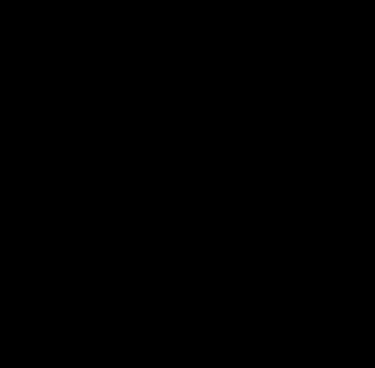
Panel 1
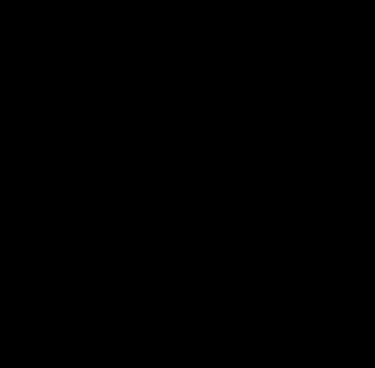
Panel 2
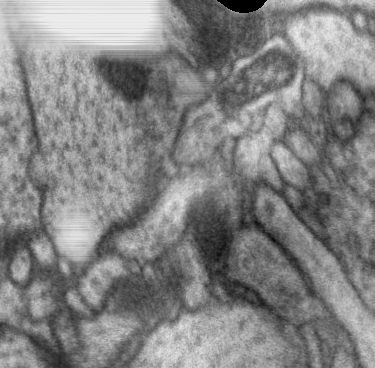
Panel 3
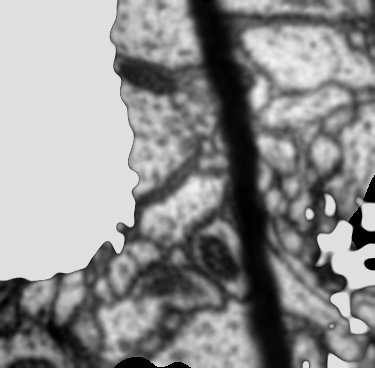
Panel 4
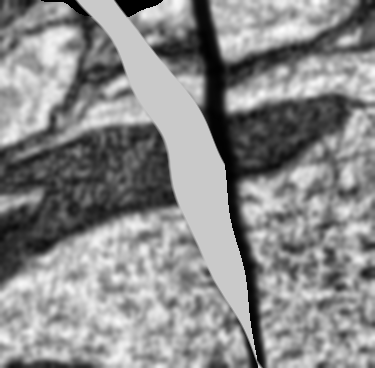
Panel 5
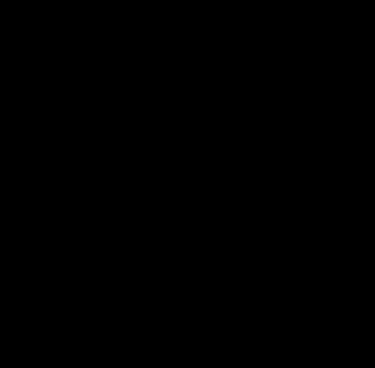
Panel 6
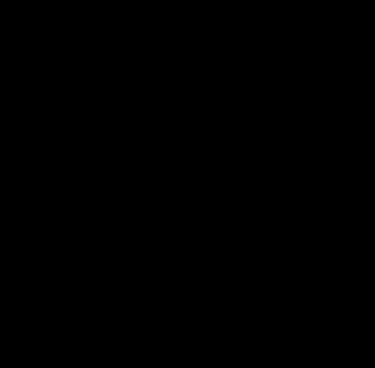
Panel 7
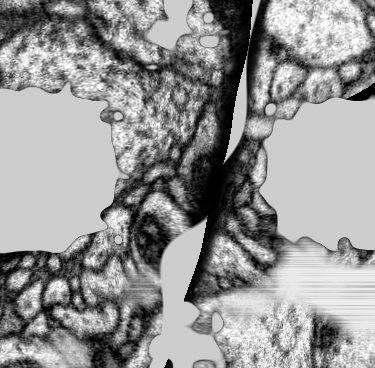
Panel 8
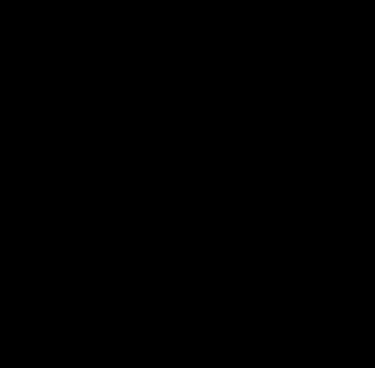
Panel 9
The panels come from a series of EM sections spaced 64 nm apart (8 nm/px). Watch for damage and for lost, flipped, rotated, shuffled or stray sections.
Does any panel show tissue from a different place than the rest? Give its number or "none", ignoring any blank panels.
5

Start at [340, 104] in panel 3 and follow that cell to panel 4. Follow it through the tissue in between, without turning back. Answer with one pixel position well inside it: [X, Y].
[294, 110]

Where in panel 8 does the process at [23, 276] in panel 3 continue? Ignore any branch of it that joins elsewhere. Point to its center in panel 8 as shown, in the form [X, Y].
[19, 278]

